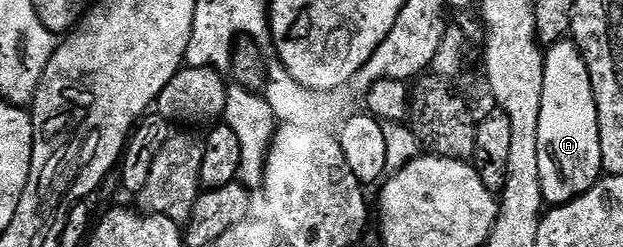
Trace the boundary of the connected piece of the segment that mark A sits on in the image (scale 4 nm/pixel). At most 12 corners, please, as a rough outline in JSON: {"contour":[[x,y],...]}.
{"contour":[[545,49],[540,186],[547,205],[603,175],[588,66]]}

